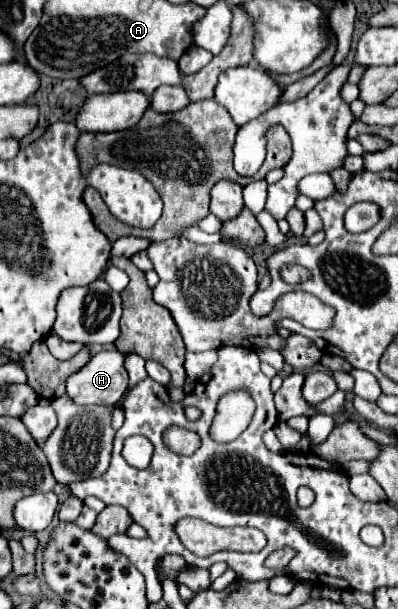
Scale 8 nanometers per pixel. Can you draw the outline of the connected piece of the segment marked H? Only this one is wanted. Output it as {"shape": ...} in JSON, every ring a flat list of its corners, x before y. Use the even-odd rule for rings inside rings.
{"shape":[[101,350,79,372,67,378,67,394,81,406,113,406,125,392,127,378,125,354,119,350]]}

